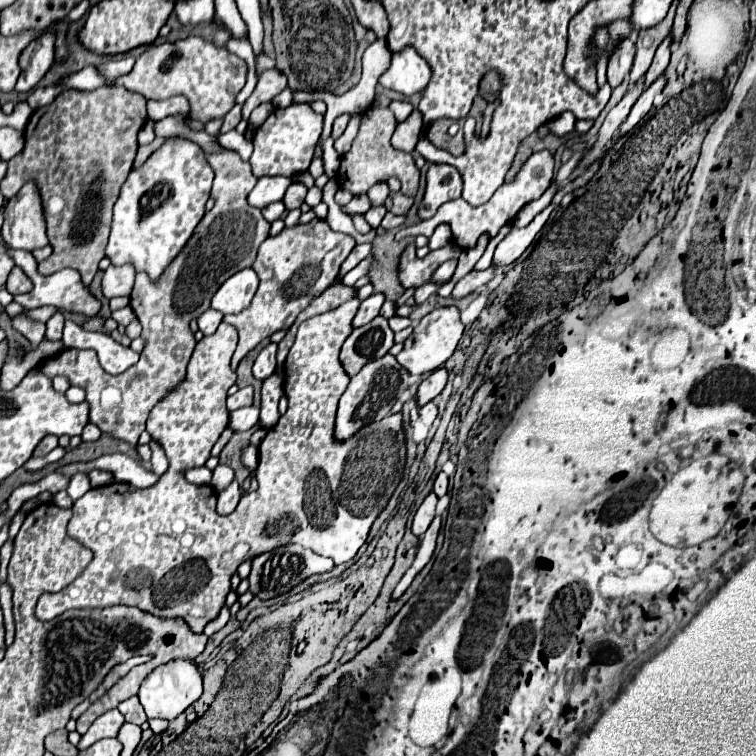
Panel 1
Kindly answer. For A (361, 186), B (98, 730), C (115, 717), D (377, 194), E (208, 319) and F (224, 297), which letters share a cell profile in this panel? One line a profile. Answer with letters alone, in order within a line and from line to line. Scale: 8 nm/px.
A
B C
D
E
F

